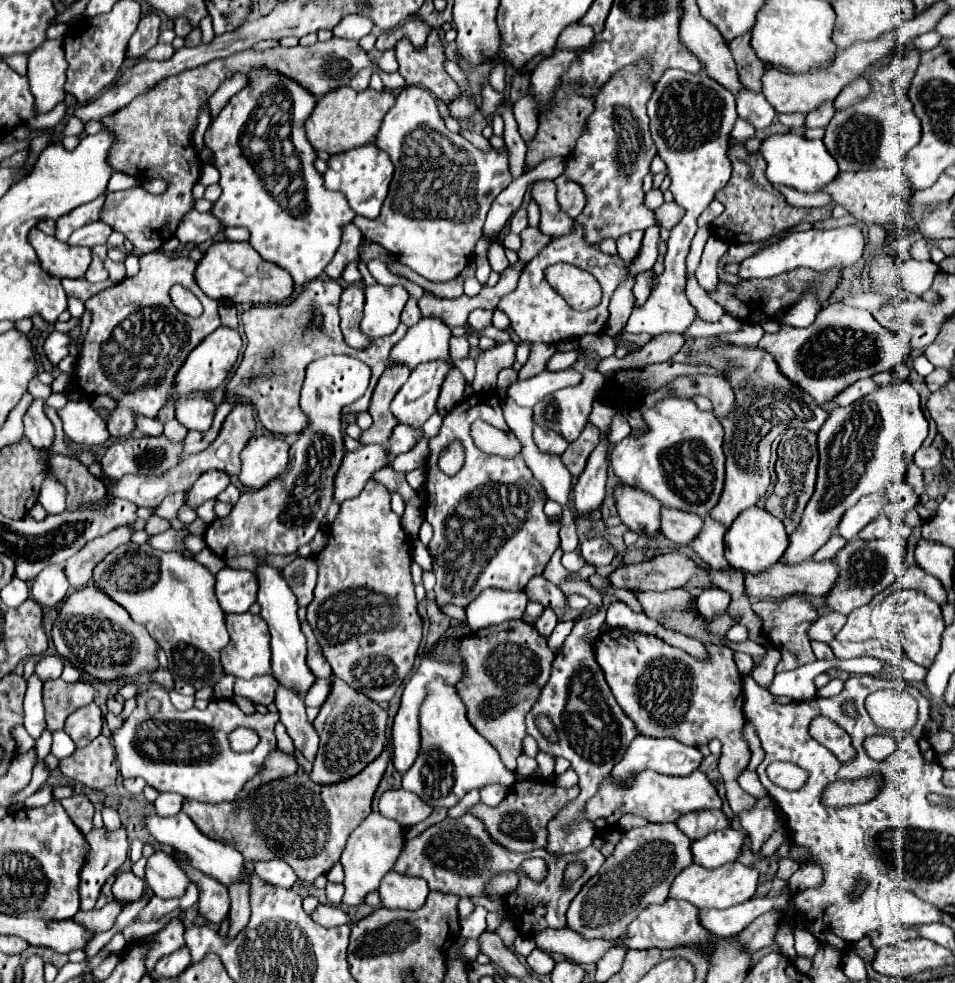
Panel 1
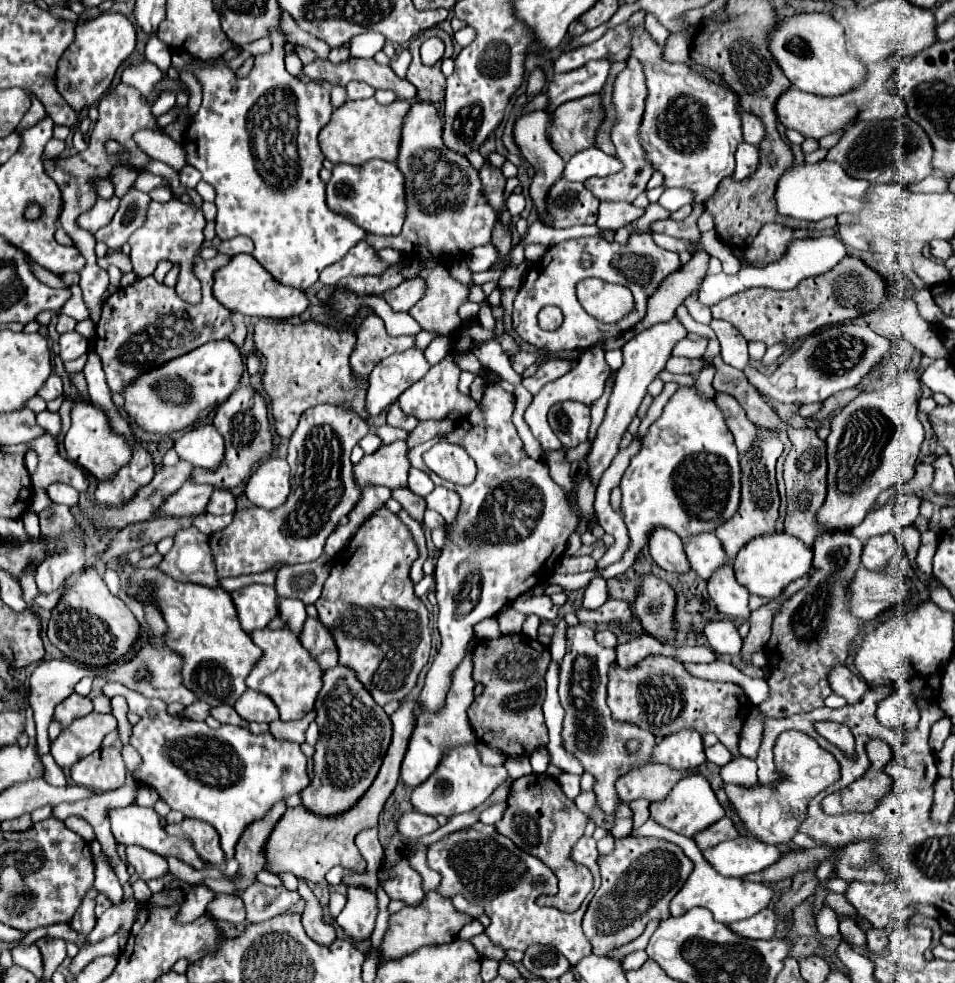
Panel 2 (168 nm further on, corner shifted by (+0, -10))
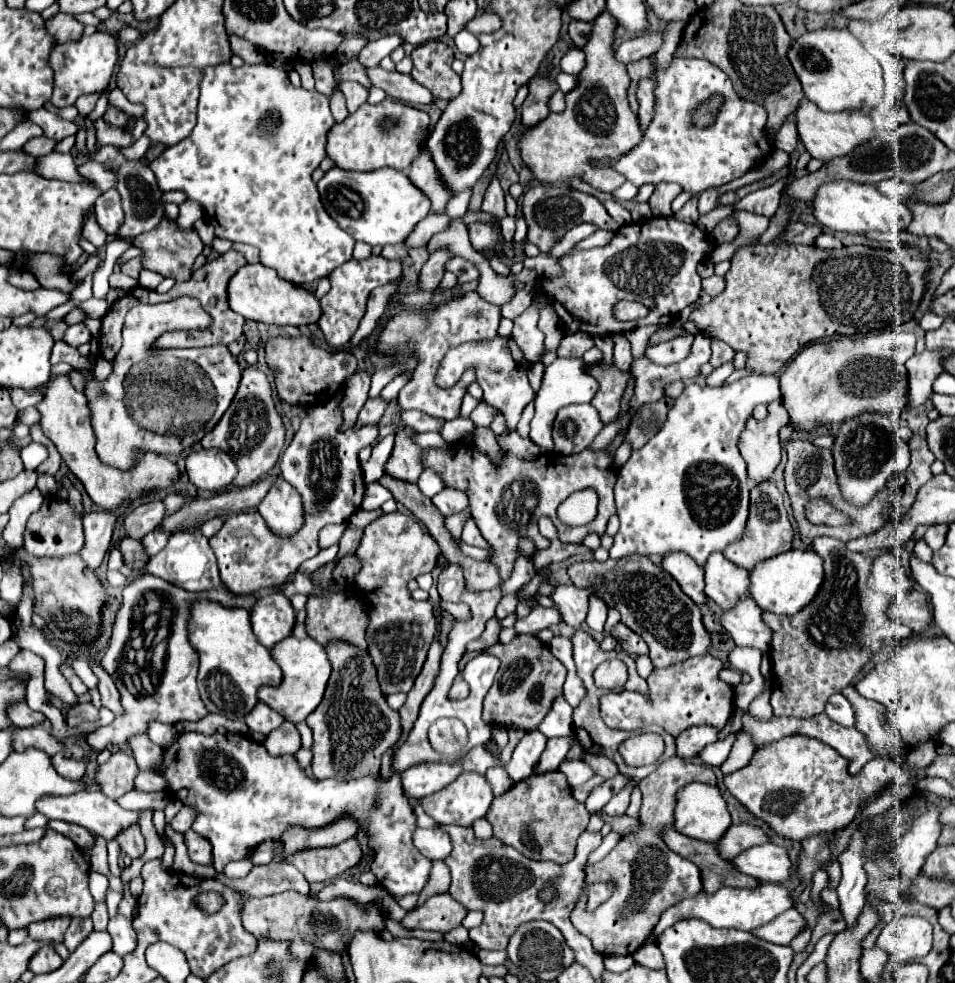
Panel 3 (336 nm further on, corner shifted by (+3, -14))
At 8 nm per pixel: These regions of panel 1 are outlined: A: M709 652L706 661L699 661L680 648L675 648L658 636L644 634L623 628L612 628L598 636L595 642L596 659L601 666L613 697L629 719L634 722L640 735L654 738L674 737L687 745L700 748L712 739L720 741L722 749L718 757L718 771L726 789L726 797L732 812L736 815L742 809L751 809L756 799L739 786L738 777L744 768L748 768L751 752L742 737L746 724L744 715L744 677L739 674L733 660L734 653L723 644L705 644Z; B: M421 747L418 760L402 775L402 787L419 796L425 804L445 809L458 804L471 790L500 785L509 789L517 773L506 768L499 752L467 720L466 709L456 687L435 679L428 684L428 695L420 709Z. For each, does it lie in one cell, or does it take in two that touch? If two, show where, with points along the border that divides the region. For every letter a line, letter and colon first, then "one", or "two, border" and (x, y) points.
A: one
B: one

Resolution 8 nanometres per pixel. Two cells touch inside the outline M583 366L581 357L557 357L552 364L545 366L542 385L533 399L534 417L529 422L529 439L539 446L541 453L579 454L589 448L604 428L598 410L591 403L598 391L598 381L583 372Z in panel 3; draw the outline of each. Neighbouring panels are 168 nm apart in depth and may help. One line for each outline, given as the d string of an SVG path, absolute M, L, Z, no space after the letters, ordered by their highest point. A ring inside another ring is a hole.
M557 357L552 364L545 366L546 370L542 378L540 390L534 395L535 412L530 423L531 442L537 444L541 453L552 453L554 450L553 422L560 409L571 404L591 403L594 394L598 391L598 381L593 376L582 371L584 361L582 358Z
M592 403L571 404L559 410L553 422L554 453L568 456L589 448L604 428Z

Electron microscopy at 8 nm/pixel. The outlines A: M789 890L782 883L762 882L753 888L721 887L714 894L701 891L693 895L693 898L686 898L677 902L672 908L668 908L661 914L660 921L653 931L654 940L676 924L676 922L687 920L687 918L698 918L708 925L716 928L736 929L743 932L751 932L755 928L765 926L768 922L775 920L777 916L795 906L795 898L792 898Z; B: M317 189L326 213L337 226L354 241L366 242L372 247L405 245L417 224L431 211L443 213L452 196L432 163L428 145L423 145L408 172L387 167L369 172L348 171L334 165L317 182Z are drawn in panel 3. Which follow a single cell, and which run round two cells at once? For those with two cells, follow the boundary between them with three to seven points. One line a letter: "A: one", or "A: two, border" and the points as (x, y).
A: one
B: two, border (408, 172), (408, 177), (427, 196), (431, 210)

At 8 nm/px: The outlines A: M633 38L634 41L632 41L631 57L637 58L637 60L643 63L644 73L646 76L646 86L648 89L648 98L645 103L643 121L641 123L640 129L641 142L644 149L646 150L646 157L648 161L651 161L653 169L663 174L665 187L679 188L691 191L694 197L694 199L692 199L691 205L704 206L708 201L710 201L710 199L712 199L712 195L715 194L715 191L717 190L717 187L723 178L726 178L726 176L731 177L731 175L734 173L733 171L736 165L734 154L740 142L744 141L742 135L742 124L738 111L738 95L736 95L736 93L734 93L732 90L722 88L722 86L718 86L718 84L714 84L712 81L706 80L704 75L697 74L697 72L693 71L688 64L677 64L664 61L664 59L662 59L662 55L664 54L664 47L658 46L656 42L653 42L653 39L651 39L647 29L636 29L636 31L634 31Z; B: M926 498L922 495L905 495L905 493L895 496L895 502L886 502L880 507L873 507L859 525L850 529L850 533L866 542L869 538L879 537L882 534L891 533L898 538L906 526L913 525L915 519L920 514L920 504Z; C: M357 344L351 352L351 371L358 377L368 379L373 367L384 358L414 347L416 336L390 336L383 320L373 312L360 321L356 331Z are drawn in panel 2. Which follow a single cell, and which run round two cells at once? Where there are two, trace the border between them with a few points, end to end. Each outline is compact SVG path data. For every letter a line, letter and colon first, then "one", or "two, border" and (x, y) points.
A: one
B: one
C: one

